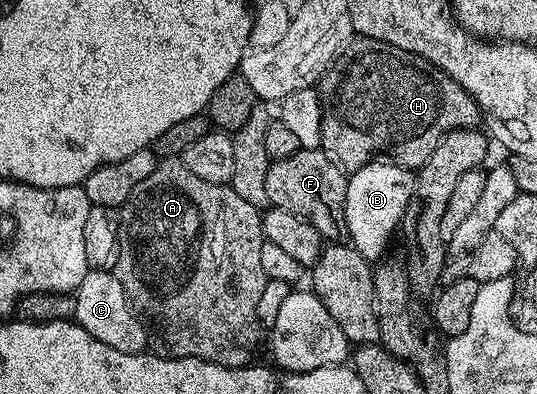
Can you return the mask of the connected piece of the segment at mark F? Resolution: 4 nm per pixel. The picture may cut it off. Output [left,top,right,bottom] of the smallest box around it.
[266,147,348,241]

